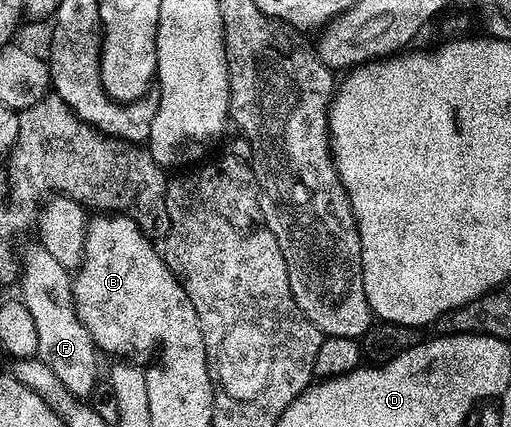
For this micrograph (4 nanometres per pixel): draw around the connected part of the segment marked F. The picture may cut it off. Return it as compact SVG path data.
M34 248L25 258L25 266L23 262L20 278L20 301L24 302L27 312L31 312L31 320L35 320L36 357L55 372L55 376L62 381L67 392L77 399L88 399L99 381L99 351L77 315L73 303L73 278L70 271L65 270L63 264L59 264L59 260L54 260L51 252Z

